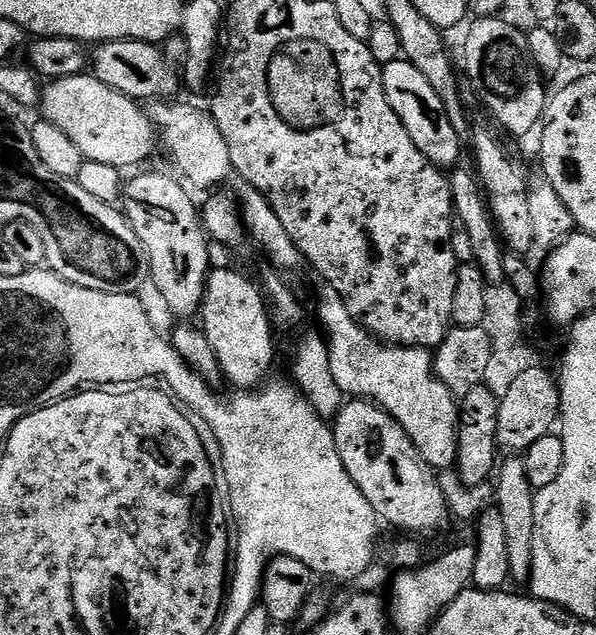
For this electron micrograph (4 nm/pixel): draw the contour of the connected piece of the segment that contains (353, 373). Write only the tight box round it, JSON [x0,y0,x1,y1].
[315,287,461,472]

